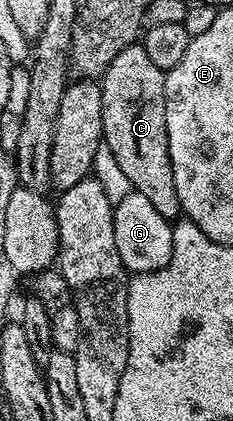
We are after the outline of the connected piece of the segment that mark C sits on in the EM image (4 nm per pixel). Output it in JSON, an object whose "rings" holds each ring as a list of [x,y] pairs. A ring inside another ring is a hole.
{"rings":[[[143,44],[128,45],[110,63],[99,82],[102,91],[103,144],[110,147],[125,182],[135,192],[146,195],[158,211],[169,219],[181,216],[178,187],[174,187],[174,171],[170,163],[170,147],[166,131],[164,102],[165,70],[154,67]]]}

